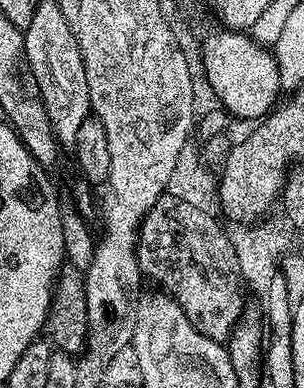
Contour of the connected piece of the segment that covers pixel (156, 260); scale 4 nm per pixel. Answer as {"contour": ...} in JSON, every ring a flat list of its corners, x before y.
{"contour":[[163,193,141,221,137,241,137,262,142,276,159,285,162,284,166,288,164,290,181,304,184,314,191,319,192,325,201,334,223,343,228,340,234,326,244,316,245,283,235,251,229,243,227,230,217,219,214,214,204,213,179,197]]}

